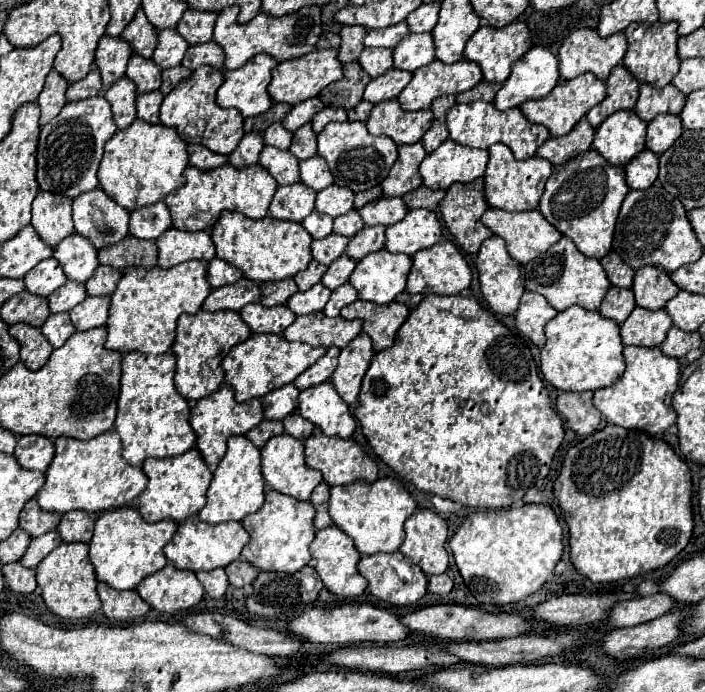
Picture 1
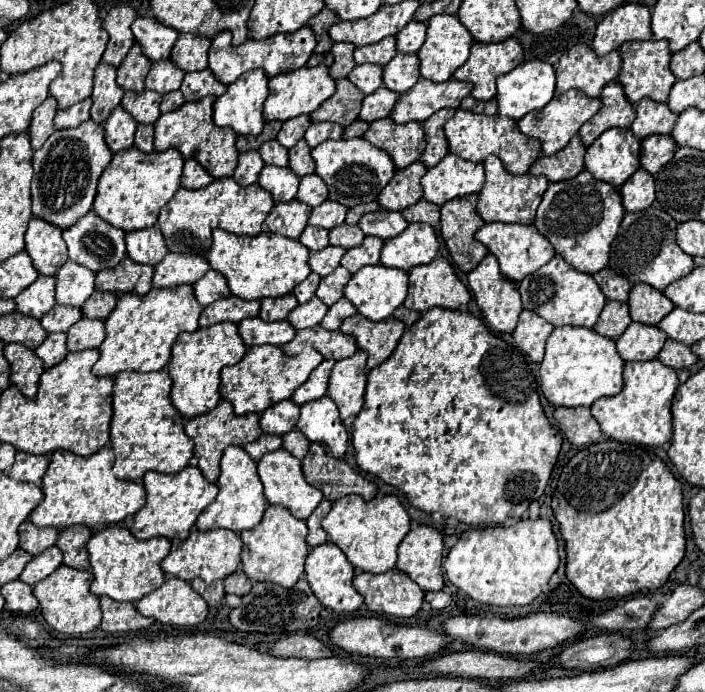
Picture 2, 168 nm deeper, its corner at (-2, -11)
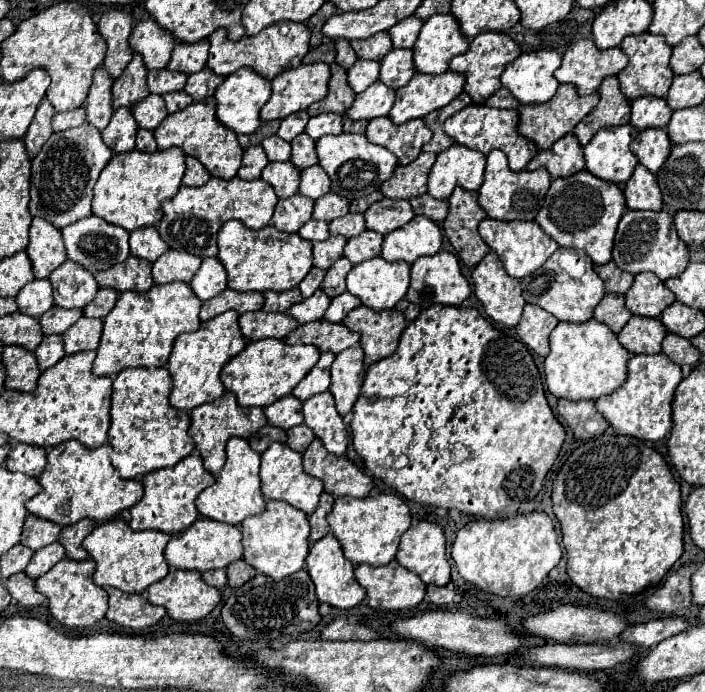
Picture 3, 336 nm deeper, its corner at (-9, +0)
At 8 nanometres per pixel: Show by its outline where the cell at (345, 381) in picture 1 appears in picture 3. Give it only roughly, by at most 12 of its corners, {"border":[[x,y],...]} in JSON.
{"border":[[352,346],[330,368],[330,394],[348,414],[364,380],[364,352]]}

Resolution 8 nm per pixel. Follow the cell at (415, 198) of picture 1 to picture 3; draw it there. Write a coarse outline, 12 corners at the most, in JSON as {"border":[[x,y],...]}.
{"border":[[430,194],[412,198],[414,214],[442,222],[448,202]]}

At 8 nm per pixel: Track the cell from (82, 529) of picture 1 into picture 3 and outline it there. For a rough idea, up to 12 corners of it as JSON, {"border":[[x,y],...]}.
{"border":[[92,520],[64,526],[58,542],[72,560],[86,560],[82,540],[94,530]]}

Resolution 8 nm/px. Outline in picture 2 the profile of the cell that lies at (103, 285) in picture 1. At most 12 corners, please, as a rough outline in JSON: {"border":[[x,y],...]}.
{"border":[[93,291],[81,311],[105,319],[117,303],[113,291]]}

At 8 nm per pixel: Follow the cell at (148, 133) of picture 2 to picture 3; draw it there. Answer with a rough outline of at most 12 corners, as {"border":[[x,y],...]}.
{"border":[[138,130],[136,148],[156,152],[156,140],[150,130]]}

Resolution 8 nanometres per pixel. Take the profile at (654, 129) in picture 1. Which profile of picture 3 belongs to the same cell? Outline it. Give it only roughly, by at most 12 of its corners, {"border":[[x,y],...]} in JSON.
{"border":[[646,128],[630,144],[642,166],[658,172],[672,142],[666,130]]}

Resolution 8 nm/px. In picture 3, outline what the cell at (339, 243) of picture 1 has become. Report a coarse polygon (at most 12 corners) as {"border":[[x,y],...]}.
{"border":[[344,236],[314,244],[314,266],[328,270],[342,256]]}

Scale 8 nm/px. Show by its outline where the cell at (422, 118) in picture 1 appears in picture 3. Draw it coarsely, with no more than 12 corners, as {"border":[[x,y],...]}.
{"border":[[374,118],[372,144],[388,148],[400,166],[416,160],[432,132],[424,120],[398,126]]}

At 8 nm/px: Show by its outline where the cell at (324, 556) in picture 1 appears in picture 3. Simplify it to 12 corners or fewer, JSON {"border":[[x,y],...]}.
{"border":[[334,534],[310,546],[318,602],[352,608],[366,590]]}

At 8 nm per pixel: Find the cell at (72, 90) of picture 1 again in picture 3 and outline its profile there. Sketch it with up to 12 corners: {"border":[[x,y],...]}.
{"border":[[84,108],[60,112],[52,118],[52,130],[64,132],[84,124]]}

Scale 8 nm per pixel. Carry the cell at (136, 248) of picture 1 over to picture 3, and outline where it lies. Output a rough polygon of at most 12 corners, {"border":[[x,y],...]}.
{"border":[[130,256],[96,272],[100,288],[146,292],[154,284],[152,264]]}

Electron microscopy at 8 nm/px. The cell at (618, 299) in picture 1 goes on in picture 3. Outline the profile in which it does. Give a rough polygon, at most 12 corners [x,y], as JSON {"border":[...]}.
{"border":[[606,294],[594,318],[618,334],[630,320],[622,294]]}

